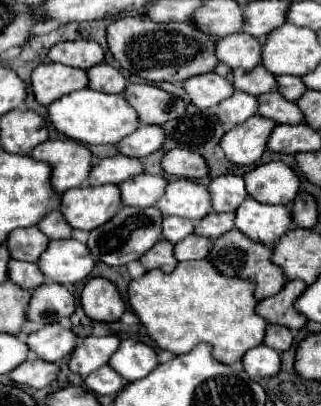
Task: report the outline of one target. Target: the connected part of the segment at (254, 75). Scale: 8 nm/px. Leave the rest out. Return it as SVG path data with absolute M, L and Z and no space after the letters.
M262 66L252 70L232 70L232 86L252 96L260 96L276 90L276 78Z

